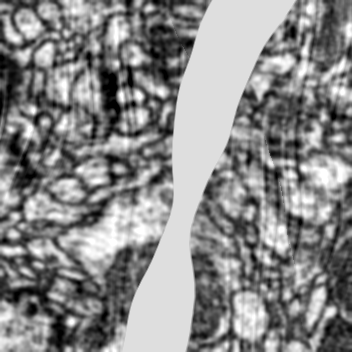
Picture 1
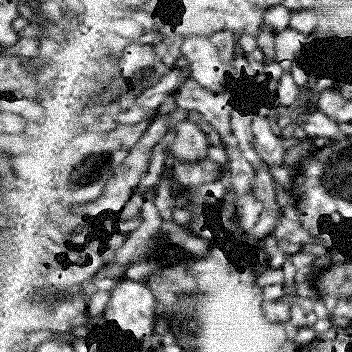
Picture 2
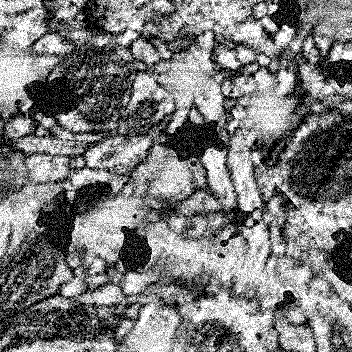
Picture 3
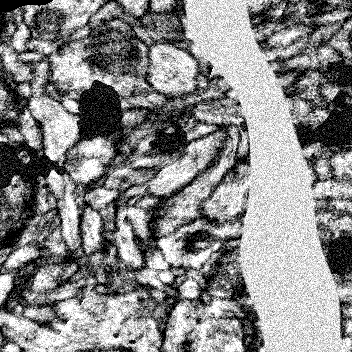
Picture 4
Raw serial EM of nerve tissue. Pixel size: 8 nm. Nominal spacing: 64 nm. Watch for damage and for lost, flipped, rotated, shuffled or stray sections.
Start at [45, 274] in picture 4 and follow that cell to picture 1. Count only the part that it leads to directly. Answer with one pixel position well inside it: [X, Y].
[59, 78]

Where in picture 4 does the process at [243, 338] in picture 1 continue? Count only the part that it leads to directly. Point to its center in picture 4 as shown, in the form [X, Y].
[171, 61]

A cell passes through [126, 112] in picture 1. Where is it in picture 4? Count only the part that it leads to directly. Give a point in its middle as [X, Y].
[178, 169]

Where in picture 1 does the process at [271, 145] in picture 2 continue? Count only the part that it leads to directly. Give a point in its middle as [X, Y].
[73, 127]

